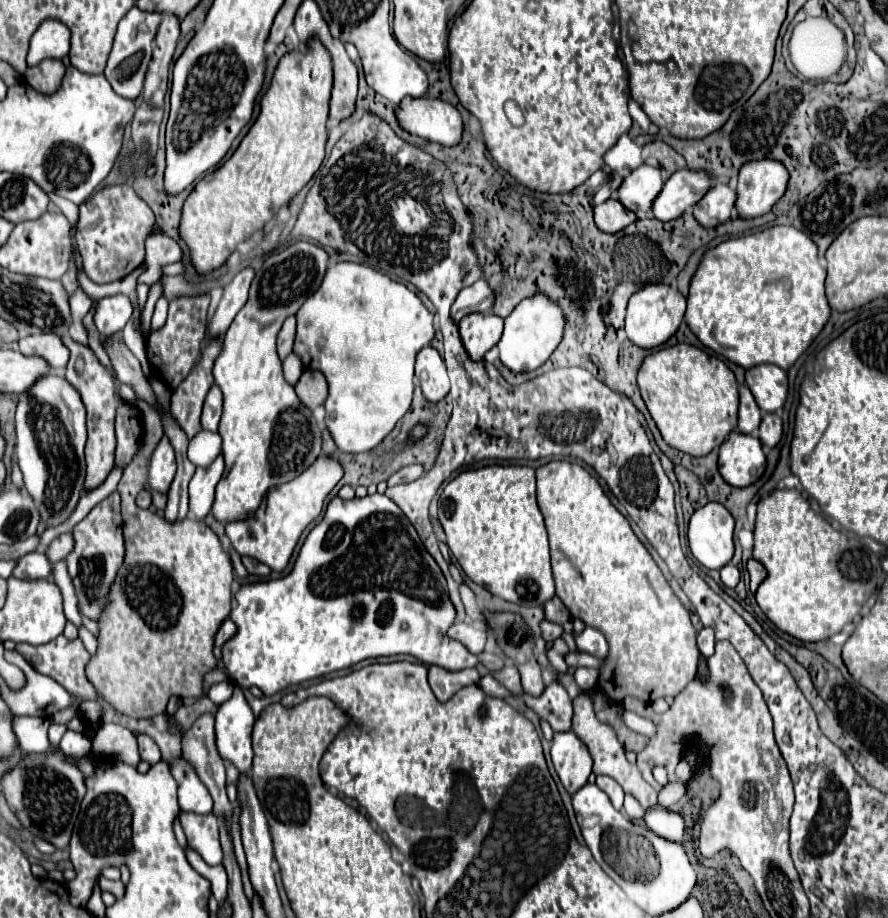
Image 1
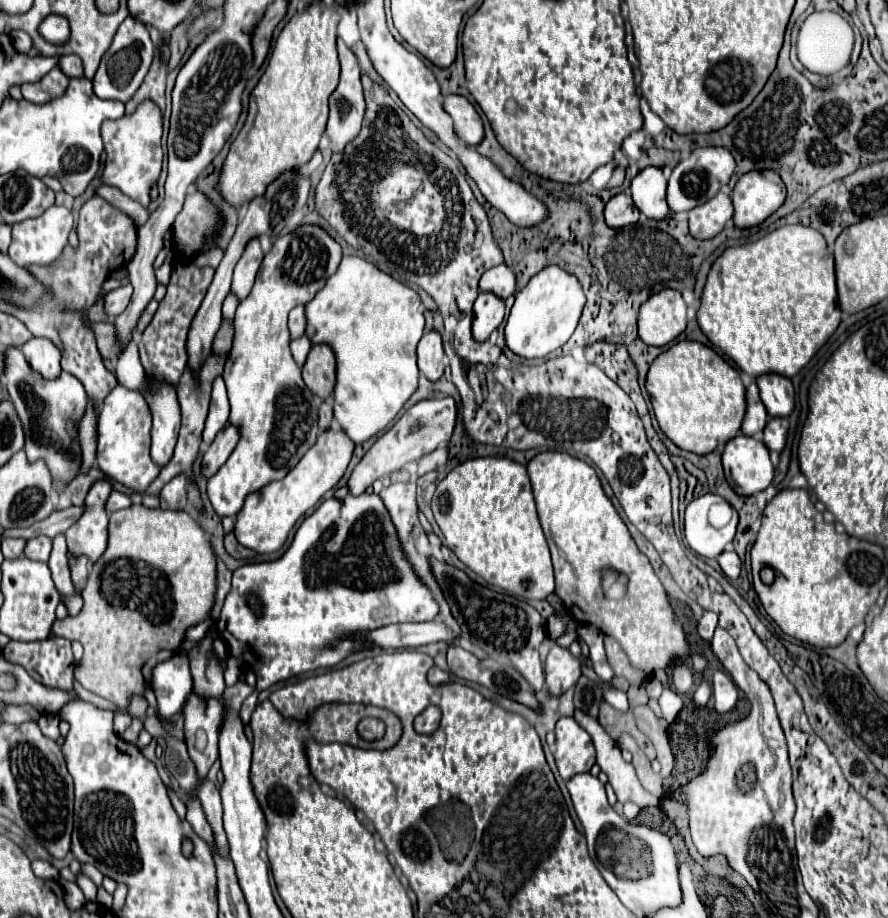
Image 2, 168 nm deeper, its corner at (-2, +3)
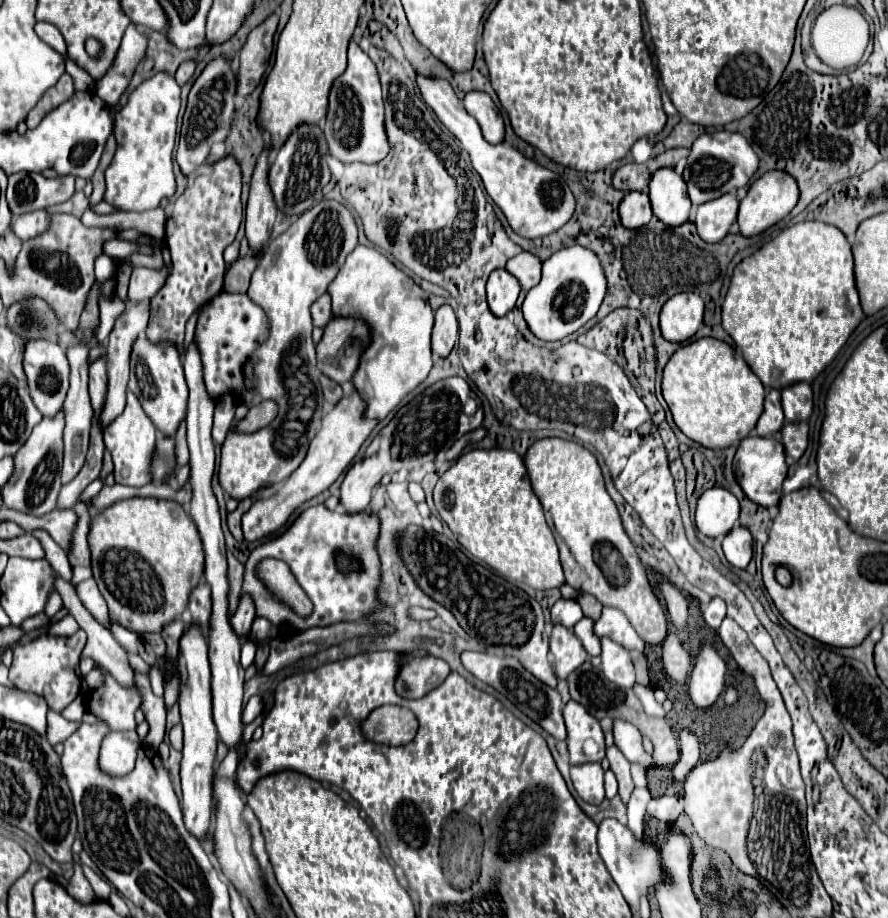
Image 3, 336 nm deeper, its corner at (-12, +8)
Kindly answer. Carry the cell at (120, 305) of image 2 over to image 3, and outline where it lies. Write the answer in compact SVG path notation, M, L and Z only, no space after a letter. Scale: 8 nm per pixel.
M164 264L160 270L154 268L134 268L130 276L128 296L132 302L146 302L150 300L166 282L170 268Z

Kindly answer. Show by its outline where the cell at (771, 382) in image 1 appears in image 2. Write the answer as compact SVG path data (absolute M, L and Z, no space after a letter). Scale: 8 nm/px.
M758 377L756 385L760 389L760 399L768 409L770 417L788 417L794 409L794 387L788 377Z

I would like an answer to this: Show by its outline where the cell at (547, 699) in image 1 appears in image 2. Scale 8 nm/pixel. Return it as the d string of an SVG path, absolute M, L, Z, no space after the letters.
M554 645L546 659L546 687L548 693L560 697L580 677L580 659L574 659L568 649Z

